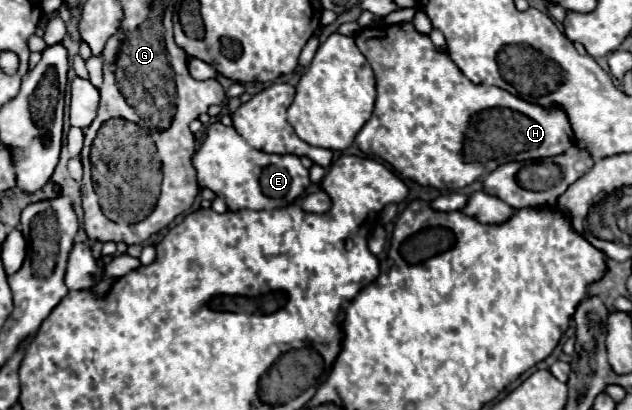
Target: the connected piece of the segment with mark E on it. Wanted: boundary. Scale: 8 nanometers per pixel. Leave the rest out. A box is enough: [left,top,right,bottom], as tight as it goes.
[193,122,311,210]

